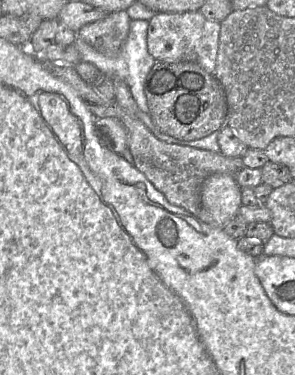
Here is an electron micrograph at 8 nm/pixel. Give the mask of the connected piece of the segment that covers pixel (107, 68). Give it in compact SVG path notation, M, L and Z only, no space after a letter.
M130 21L127 38L124 41L119 54L114 58L104 56L81 39L77 39L74 45L80 53L82 62L94 65L102 74L106 75L112 81L121 80L125 82L128 85L132 97L134 98L139 109L146 114L149 114L149 107L147 105L144 86L147 75L155 64L156 59L151 56L147 48L147 29L148 21Z

